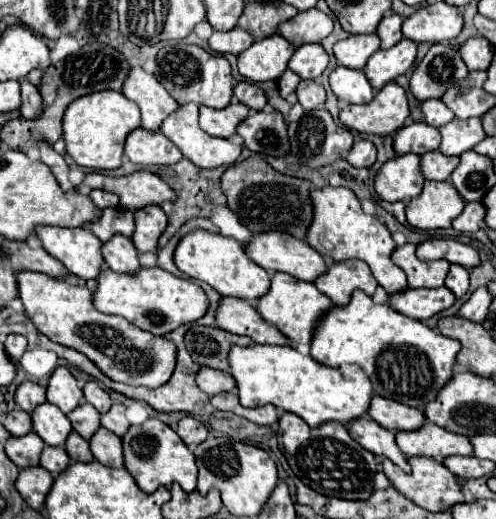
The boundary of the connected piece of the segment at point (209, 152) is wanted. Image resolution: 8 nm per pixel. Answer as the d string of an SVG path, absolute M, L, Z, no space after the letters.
M184 104L178 106L176 114L170 114L160 126L160 132L170 138L184 154L184 158L192 160L200 168L214 168L214 166L230 166L236 162L236 158L242 152L242 146L230 144L226 138L210 138L210 134L204 134L204 130L198 126L198 104Z

